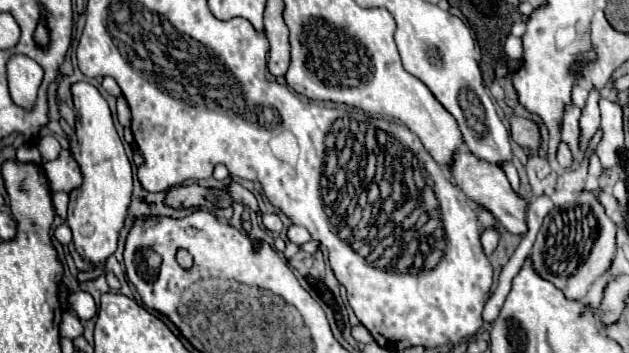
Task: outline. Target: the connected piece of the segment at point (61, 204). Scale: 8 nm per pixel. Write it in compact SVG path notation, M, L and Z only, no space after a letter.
M54 193L54 195L52 195L52 201L54 201L54 211L56 211L56 215L60 215L62 219L66 219L68 195L66 195L66 193Z

